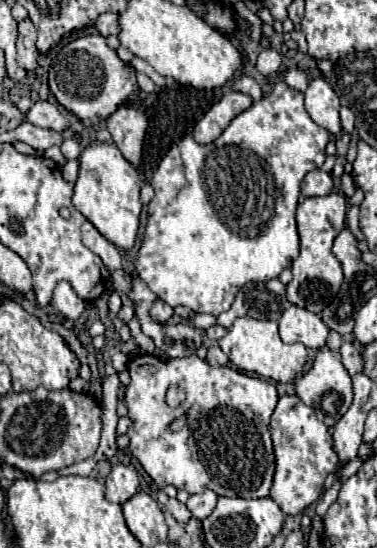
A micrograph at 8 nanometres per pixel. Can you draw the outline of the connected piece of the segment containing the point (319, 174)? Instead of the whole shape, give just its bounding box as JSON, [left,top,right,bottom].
[301,170,333,196]

